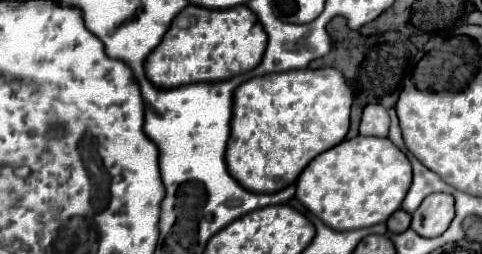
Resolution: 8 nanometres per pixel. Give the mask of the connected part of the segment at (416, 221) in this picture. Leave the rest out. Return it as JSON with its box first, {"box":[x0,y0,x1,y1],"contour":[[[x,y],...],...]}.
{"box":[412,193,454,237],"contour":[[[446,193],[428,195],[412,213],[412,229],[422,237],[442,235],[454,219],[454,197]]]}

